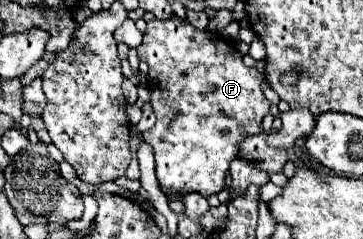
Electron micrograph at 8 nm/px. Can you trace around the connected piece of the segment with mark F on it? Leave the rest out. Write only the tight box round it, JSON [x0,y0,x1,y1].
[136,17,270,197]

